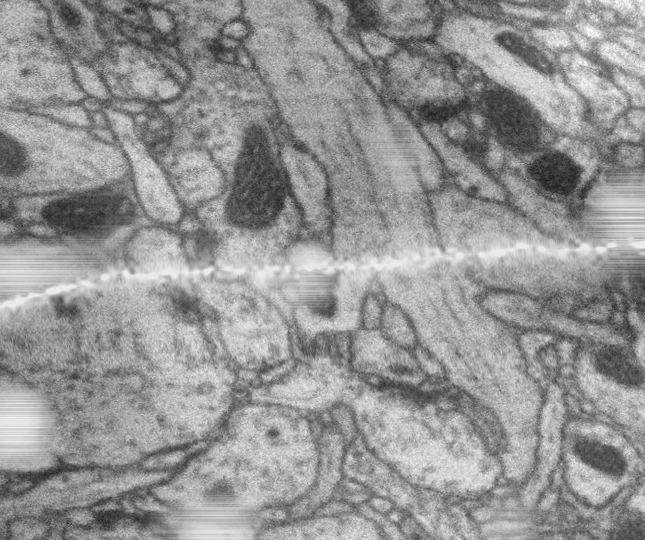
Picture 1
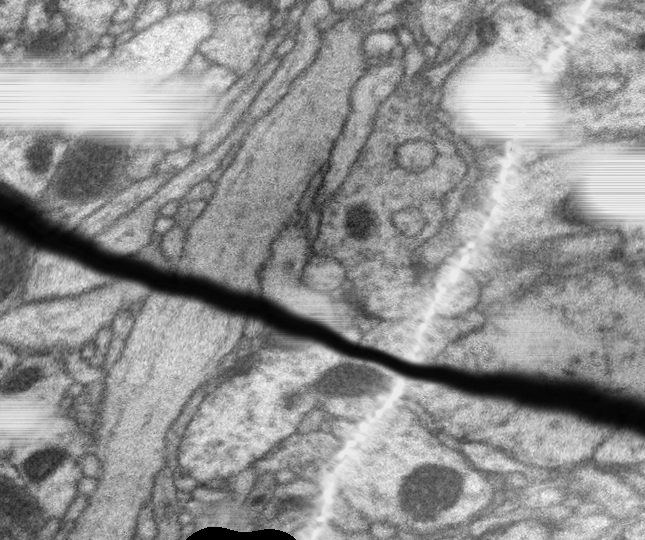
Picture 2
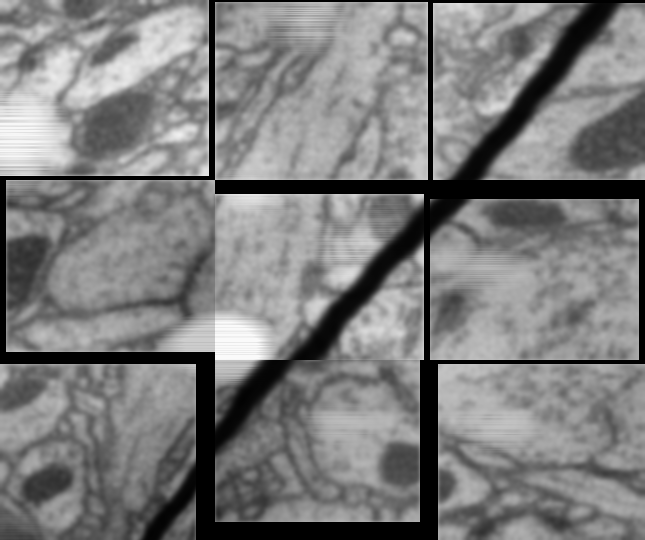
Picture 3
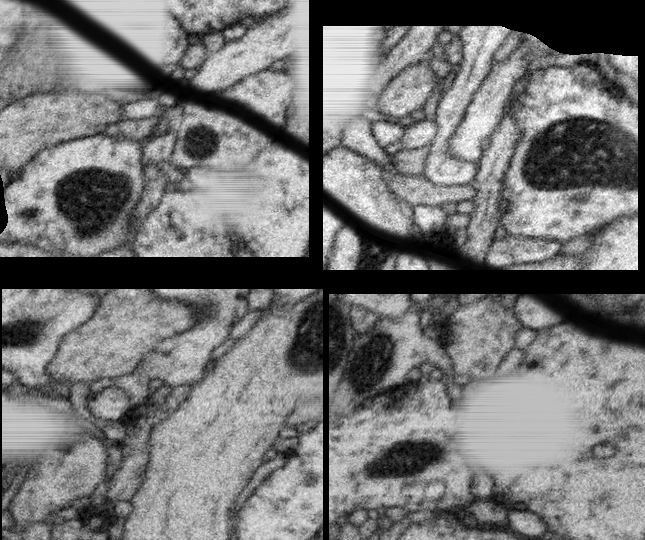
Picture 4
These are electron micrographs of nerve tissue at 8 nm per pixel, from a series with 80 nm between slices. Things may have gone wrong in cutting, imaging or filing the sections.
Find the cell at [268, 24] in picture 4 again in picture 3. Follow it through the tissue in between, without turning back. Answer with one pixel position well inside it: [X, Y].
[141, 48]

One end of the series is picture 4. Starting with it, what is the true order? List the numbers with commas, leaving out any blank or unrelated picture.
4, 2, 3, 1

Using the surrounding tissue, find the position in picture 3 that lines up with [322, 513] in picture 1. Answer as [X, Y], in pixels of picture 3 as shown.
[306, 485]

